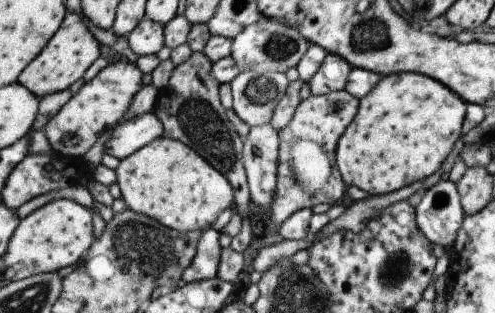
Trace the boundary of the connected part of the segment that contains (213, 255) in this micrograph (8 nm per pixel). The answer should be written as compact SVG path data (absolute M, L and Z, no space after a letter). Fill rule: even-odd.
M212 228L200 234L194 257L190 265L181 273L181 278L186 284L216 277L222 249L218 239L220 239L220 231Z

